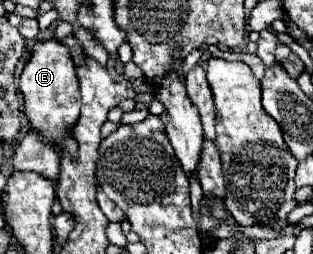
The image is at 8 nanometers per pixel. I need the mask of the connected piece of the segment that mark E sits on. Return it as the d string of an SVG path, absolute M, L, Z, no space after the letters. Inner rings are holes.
M58 39L36 41L30 53L28 63L20 75L20 91L24 95L24 113L32 125L42 133L40 137L46 141L56 141L58 149L68 149L70 155L78 153L78 145L70 139L70 129L80 115L80 93L78 93L78 77L72 61L70 49Z

